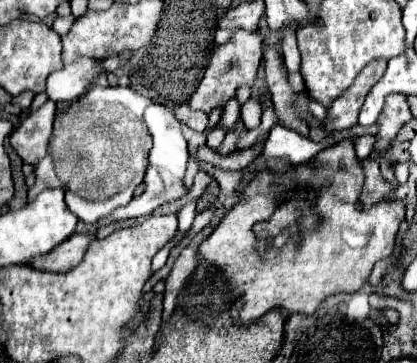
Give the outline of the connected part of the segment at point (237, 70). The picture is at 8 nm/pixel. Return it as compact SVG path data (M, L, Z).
M238 29L238 33L234 33L234 37L232 37L228 43L220 45L220 47L214 51L214 55L212 55L208 67L206 67L204 79L200 81L198 89L194 91L194 95L192 95L190 101L188 101L190 109L194 109L194 111L204 111L206 115L210 115L212 109L216 109L216 107L224 109L226 103L228 103L232 97L236 97L238 87L242 87L242 85L252 87L252 85L254 85L256 71L258 71L258 67L260 67L260 59L262 59L262 37L258 35L258 31L254 31L254 33L244 33L244 31Z

